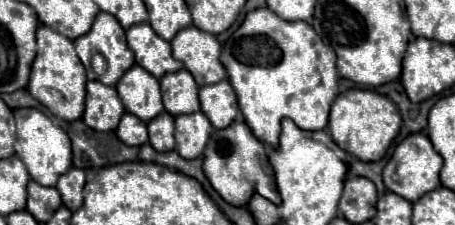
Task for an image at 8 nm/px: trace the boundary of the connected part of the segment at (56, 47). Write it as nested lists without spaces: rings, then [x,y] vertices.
[[[46,25],[38,27],[36,39],[38,39],[38,55],[32,65],[28,93],[34,99],[38,99],[52,115],[64,121],[80,119],[84,113],[86,99],[86,69],[74,51],[74,43]]]

